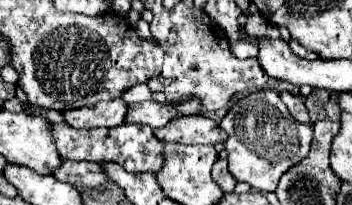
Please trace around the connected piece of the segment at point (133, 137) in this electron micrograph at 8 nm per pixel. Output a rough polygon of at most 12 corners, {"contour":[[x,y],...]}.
{"contour":[[54,125],[64,159],[156,175],[164,141],[148,125]]}

